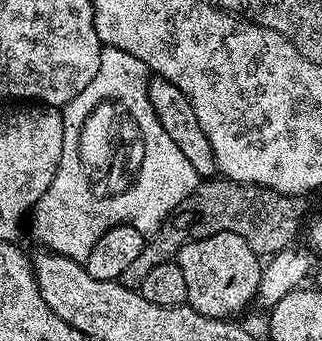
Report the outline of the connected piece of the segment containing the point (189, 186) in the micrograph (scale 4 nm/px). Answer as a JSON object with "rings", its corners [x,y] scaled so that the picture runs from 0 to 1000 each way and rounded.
{"rings":[[[323,135],[317,141],[314,191],[301,191],[301,226],[289,226],[289,238],[276,238],[276,249],[264,249],[264,261],[252,261],[252,284],[239,284],[239,296],[230,302],[233,308],[245,302],[239,320],[283,317],[304,290],[335,282],[351,284],[354,296],[379,296],[394,305],[394,317],[407,317],[429,361],[438,364],[432,390],[450,390],[450,399],[435,408],[435,425],[444,428],[438,496],[432,496],[432,507],[401,507],[401,496],[394,496],[394,513],[376,513],[382,531],[357,531],[357,513],[345,513],[345,531],[332,531],[332,513],[301,513],[320,484],[276,478],[264,460],[236,460],[252,510],[183,513],[177,504],[165,507],[152,548],[140,554],[137,572],[112,589],[90,630],[90,666],[96,654],[96,677],[109,686],[112,707],[124,713],[118,718],[124,727],[161,736],[168,748],[199,748],[217,760],[267,765],[289,718],[301,718],[314,683],[326,683],[360,654],[401,660],[438,680],[447,695],[466,695],[503,666],[506,651],[531,628],[553,619],[556,592],[578,572],[599,569],[609,548],[618,545],[624,516],[599,496],[599,484],[587,484],[587,469],[562,452],[562,437],[550,437],[550,425],[531,411],[525,390],[512,390],[500,355],[488,355],[469,302],[450,302],[460,229],[457,194],[438,179],[425,179],[425,167],[413,167],[413,155],[388,155],[388,144],[360,138]]]}

